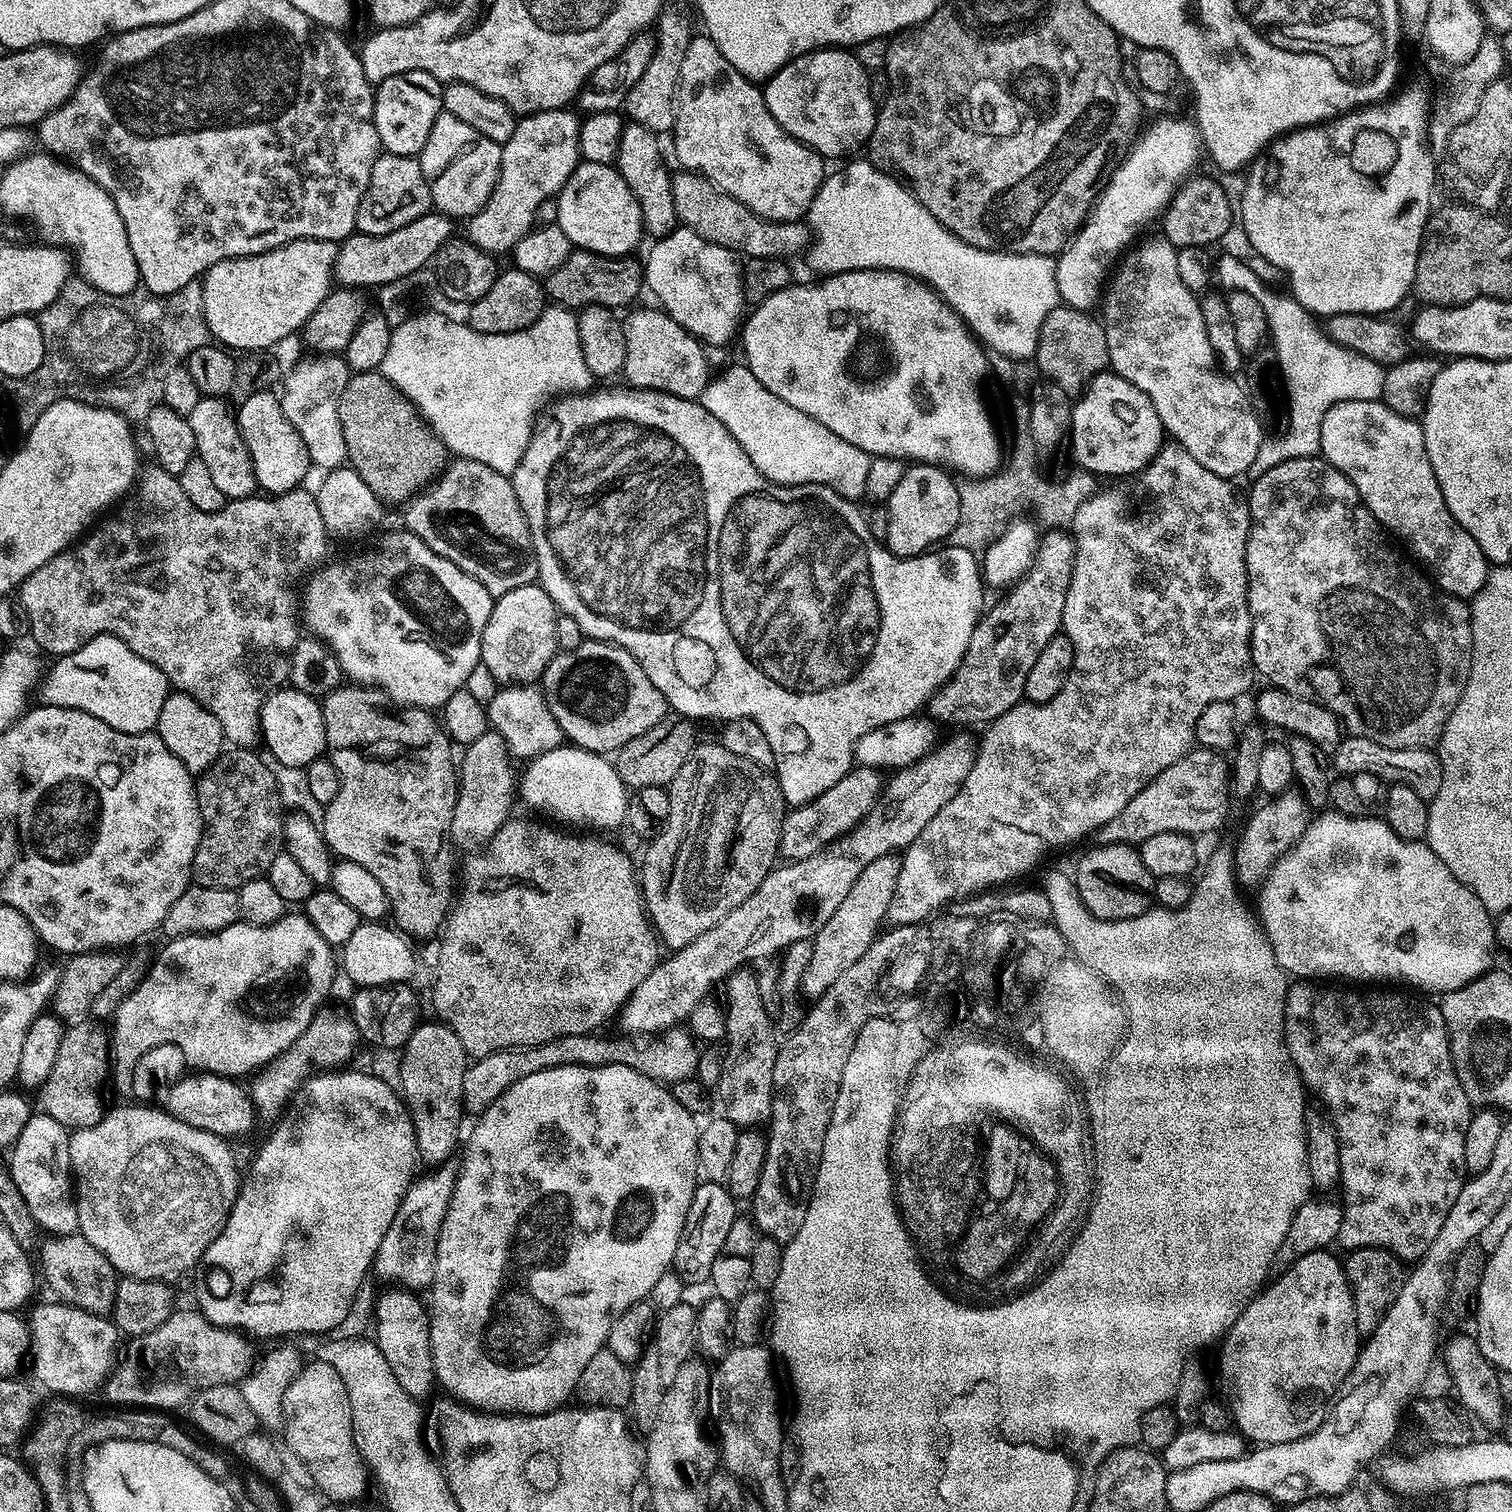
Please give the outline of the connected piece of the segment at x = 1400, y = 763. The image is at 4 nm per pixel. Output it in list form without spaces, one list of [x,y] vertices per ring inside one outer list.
[[[1345,735],[1334,753],[1334,768],[1340,774],[1352,778],[1377,776],[1388,784],[1405,784],[1414,790],[1423,800],[1432,801],[1434,794],[1442,786],[1442,766],[1440,757],[1433,749],[1415,748],[1414,750],[1390,750],[1390,746],[1378,746],[1378,742],[1370,742],[1370,738]]]

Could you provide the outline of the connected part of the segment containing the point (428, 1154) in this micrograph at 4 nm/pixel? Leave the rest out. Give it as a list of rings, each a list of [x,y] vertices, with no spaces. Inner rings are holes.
[[[421,1022],[416,1025],[414,1034],[410,1034],[410,1038],[404,1043],[402,1049],[402,1055],[400,1058],[400,1081],[398,1083],[399,1091],[402,1093],[402,1099],[408,1106],[408,1113],[412,1119],[412,1125],[414,1126],[414,1134],[416,1135],[416,1155],[421,1165],[429,1164],[429,1169],[435,1169],[442,1164],[447,1164],[453,1159],[452,1151],[457,1151],[458,1145],[462,1140],[462,1132],[460,1136],[460,1119],[466,1116],[466,1109],[464,1106],[464,1075],[468,1069],[470,1063],[470,1057],[468,1051],[462,1046],[462,1042],[458,1042],[458,1034],[454,1034],[454,1030],[450,1030],[448,1025],[443,1022],[435,1022],[436,1024],[427,1024],[427,1022]]]

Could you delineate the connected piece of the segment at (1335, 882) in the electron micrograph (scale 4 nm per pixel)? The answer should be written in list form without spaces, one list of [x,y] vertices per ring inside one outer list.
[[[1324,810],[1319,813],[1320,816],[1311,821],[1308,825],[1308,829],[1302,834],[1300,841],[1296,843],[1293,848],[1290,849],[1286,855],[1281,856],[1277,860],[1276,864],[1269,869],[1266,879],[1259,885],[1260,890],[1260,912],[1258,911],[1258,919],[1260,921],[1260,927],[1264,929],[1264,933],[1268,936],[1268,940],[1272,944],[1274,950],[1274,958],[1277,960],[1284,971],[1288,973],[1292,978],[1307,978],[1312,982],[1324,982],[1327,976],[1333,976],[1333,981],[1344,982],[1340,980],[1393,980],[1396,984],[1409,984],[1412,988],[1417,988],[1420,992],[1437,992],[1437,994],[1443,994],[1446,992],[1453,992],[1458,990],[1462,986],[1466,986],[1470,982],[1474,982],[1479,976],[1485,976],[1487,972],[1493,971],[1494,965],[1492,964],[1496,960],[1496,952],[1498,953],[1498,945],[1496,942],[1496,926],[1494,923],[1493,913],[1486,910],[1486,906],[1480,904],[1480,899],[1462,882],[1458,882],[1458,878],[1454,878],[1454,874],[1450,874],[1450,870],[1446,870],[1446,862],[1442,862],[1442,858],[1438,858],[1438,854],[1434,854],[1434,850],[1429,848],[1427,843],[1418,840],[1403,840],[1398,838],[1398,834],[1394,834],[1394,830],[1390,825],[1382,818],[1376,818],[1371,820],[1371,815],[1365,814],[1362,816],[1344,816],[1340,812],[1335,810]]]

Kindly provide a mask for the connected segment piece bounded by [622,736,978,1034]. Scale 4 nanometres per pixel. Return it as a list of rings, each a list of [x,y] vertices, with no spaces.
[[[952,736],[949,740],[941,739],[931,750],[924,753],[924,757],[910,766],[899,769],[892,781],[887,781],[882,795],[876,801],[875,806],[860,819],[859,824],[855,824],[845,836],[840,836],[834,843],[827,844],[822,850],[810,854],[810,858],[802,858],[791,862],[781,863],[773,867],[768,873],[768,877],[742,902],[742,906],[734,906],[718,926],[710,926],[706,934],[698,934],[694,942],[687,944],[685,948],[677,948],[671,953],[668,961],[657,963],[646,978],[632,991],[632,997],[622,1009],[624,1016],[623,1031],[628,1034],[659,1034],[667,1028],[680,1026],[689,1019],[691,1012],[699,1003],[702,1003],[709,995],[712,984],[727,981],[733,972],[743,969],[751,960],[764,960],[767,956],[783,953],[791,944],[799,940],[812,940],[830,922],[834,915],[834,910],[838,910],[838,905],[842,903],[842,898],[850,891],[850,886],[858,882],[858,874],[874,862],[874,858],[891,856],[899,853],[905,848],[909,848],[922,834],[922,830],[930,823],[930,818],[958,794],[962,782],[966,782],[966,774],[976,761],[978,744],[975,739],[968,736]]]

